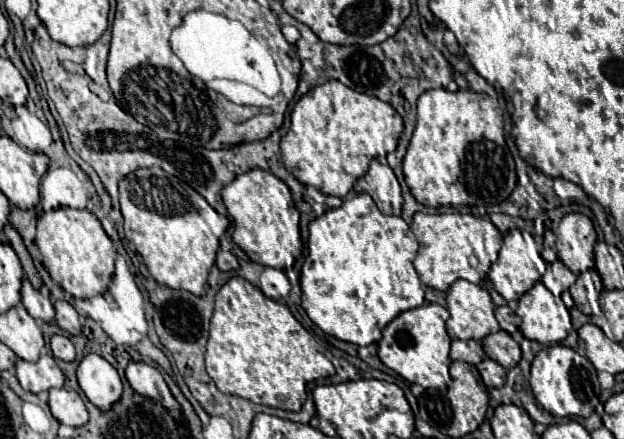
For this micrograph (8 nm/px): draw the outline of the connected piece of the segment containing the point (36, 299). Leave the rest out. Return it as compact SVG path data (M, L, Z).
M24 279L24 289L22 289L24 297L22 303L26 307L26 311L34 317L34 319L42 319L46 323L54 323L56 321L56 313L52 307L50 299L44 299L40 293L36 293L36 289L32 289L32 285L28 285L28 279Z

